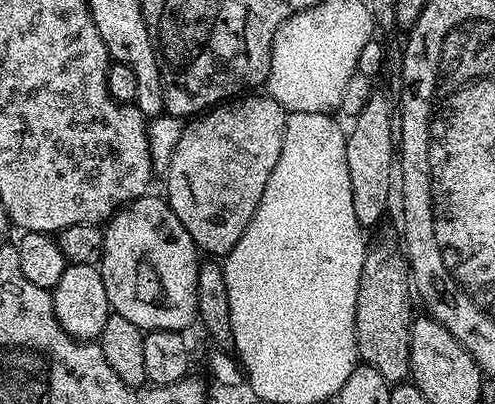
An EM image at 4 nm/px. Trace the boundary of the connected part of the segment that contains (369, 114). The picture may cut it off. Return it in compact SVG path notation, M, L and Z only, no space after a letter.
M379 92L372 93L371 99L367 104L365 104L365 108L361 108L361 112L359 115L355 117L355 119L350 123L349 129L346 131L347 135L347 147L345 148L345 164L349 164L349 184L353 188L353 213L357 215L357 220L359 221L359 225L364 228L370 228L370 226L375 226L379 222L379 217L382 216L383 213L387 210L387 205L391 202L391 169L396 169L397 166L397 130L393 125L393 118L391 122L391 102L386 98L385 95L379 94Z

